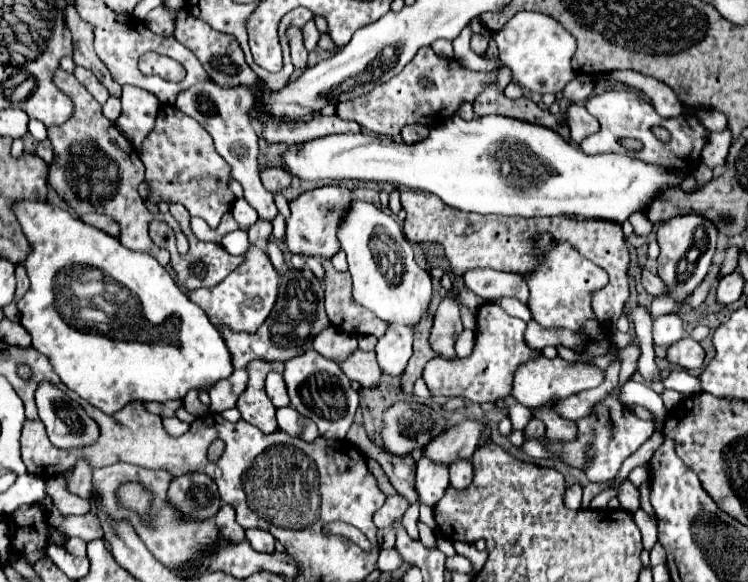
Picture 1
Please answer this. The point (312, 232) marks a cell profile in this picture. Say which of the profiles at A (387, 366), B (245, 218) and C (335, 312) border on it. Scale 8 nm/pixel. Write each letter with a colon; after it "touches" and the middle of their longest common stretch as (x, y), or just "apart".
A: touches (339, 223)
B: apart
C: touches (325, 256)

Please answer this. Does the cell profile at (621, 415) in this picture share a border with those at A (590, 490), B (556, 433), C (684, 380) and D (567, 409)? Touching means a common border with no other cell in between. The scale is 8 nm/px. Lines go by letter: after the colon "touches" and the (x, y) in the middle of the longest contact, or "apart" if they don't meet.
A: touches (599, 482)
B: touches (556, 440)
C: apart
D: touches (592, 408)

